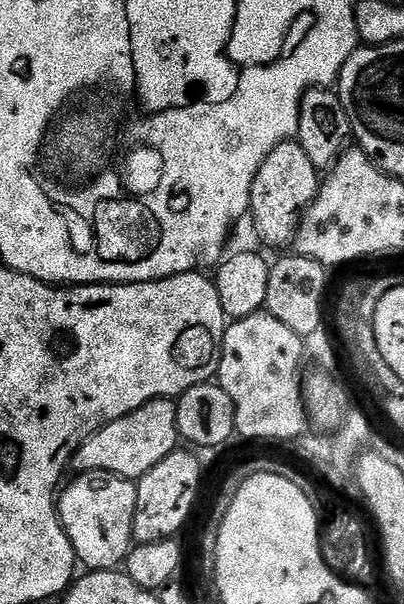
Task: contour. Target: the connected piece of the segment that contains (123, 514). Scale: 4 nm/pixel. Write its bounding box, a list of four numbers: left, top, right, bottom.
[57,470,137,571]

